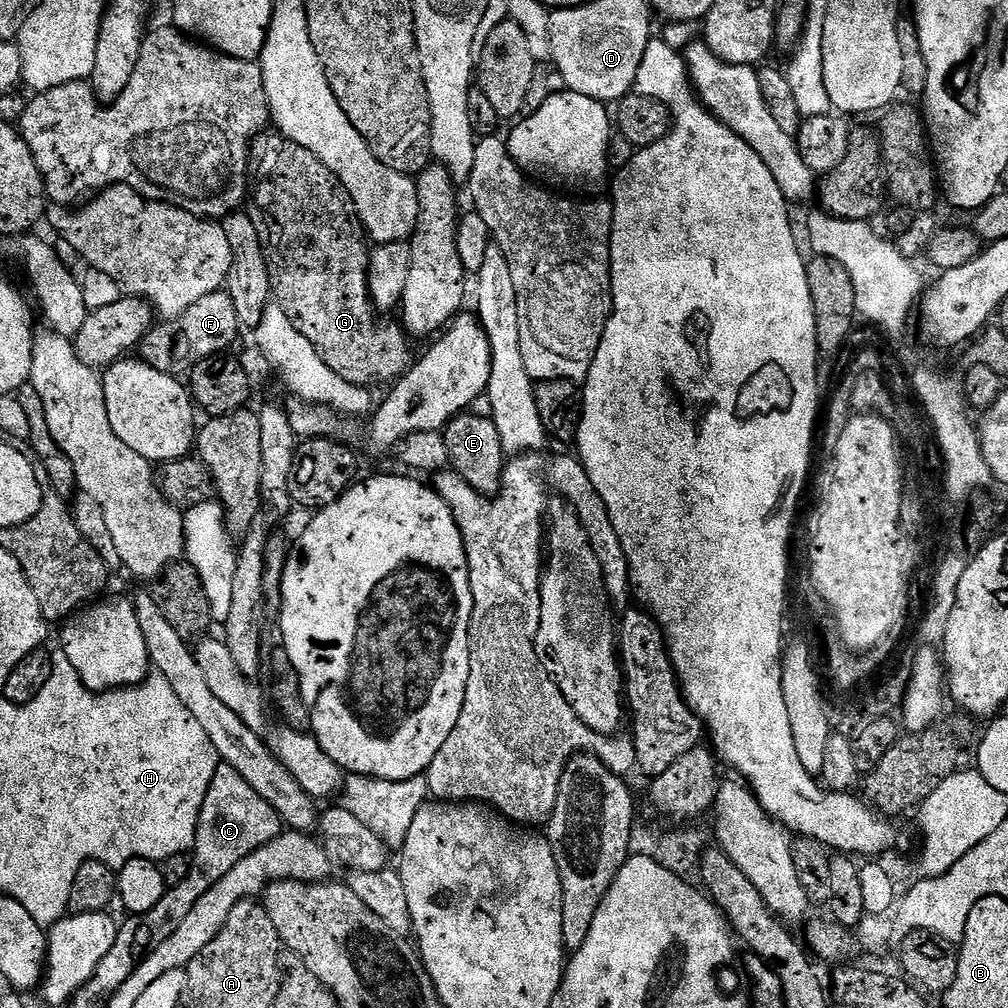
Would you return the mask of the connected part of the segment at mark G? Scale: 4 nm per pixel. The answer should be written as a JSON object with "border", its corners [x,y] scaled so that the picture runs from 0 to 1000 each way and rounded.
{"border":[[[263,129],[251,139],[248,148],[248,167],[252,172],[253,182],[254,179],[258,182],[255,187],[254,184],[252,187],[252,194],[254,190],[254,210],[252,209],[252,214],[254,225],[258,228],[258,239],[262,245],[262,255],[264,256],[264,264],[268,272],[270,293],[273,301],[277,302],[284,312],[284,315],[288,315],[292,327],[296,327],[296,331],[300,331],[300,335],[304,335],[304,339],[308,339],[308,343],[312,343],[315,355],[319,355],[319,359],[323,359],[323,363],[327,363],[327,367],[331,367],[331,371],[335,371],[335,375],[343,375],[343,379],[358,383],[370,383],[369,381],[381,380],[381,382],[384,382],[386,379],[396,377],[411,360],[411,352],[409,353],[410,338],[396,320],[381,322],[373,318],[375,311],[369,305],[369,298],[365,294],[367,238],[362,231],[361,222],[357,219],[357,214],[353,211],[353,201],[349,199],[347,192],[339,185],[339,181],[316,157],[312,153],[308,153],[308,149],[304,149],[304,145],[296,145],[296,141],[278,134],[273,129]]]}

